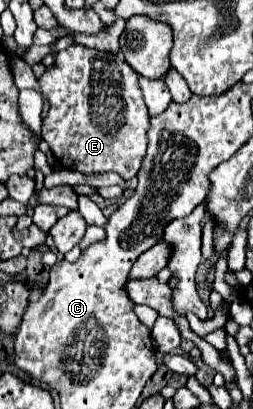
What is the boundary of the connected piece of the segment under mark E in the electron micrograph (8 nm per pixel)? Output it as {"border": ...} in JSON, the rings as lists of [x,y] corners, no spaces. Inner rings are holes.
{"border":[[[72,43],[68,49],[56,53],[54,65],[46,67],[46,73],[38,79],[38,83],[50,105],[42,121],[42,139],[50,145],[50,151],[62,163],[62,167],[82,173],[116,171],[124,179],[136,177],[142,157],[146,155],[146,129],[150,115],[138,87],[138,75],[126,61],[114,53]]]}

